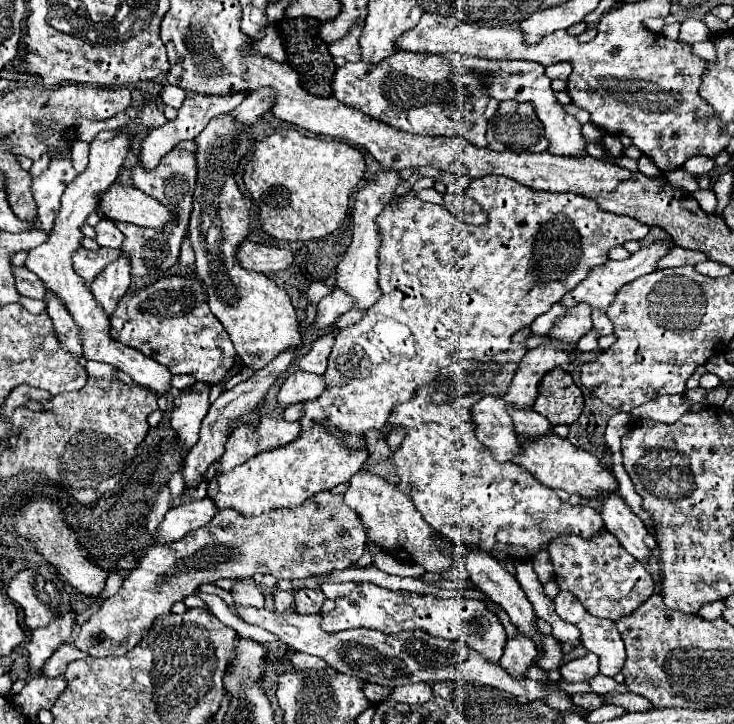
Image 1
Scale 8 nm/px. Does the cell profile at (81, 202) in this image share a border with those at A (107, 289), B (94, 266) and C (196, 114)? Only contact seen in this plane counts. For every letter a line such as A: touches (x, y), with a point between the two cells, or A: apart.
A: touches (97, 300)
B: touches (74, 269)
C: touches (159, 126)

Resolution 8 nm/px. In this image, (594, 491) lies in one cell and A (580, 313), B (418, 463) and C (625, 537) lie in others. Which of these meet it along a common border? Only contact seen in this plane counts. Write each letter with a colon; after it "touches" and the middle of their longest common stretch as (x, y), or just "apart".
A: apart
B: touches (536, 478)
C: touches (609, 495)

